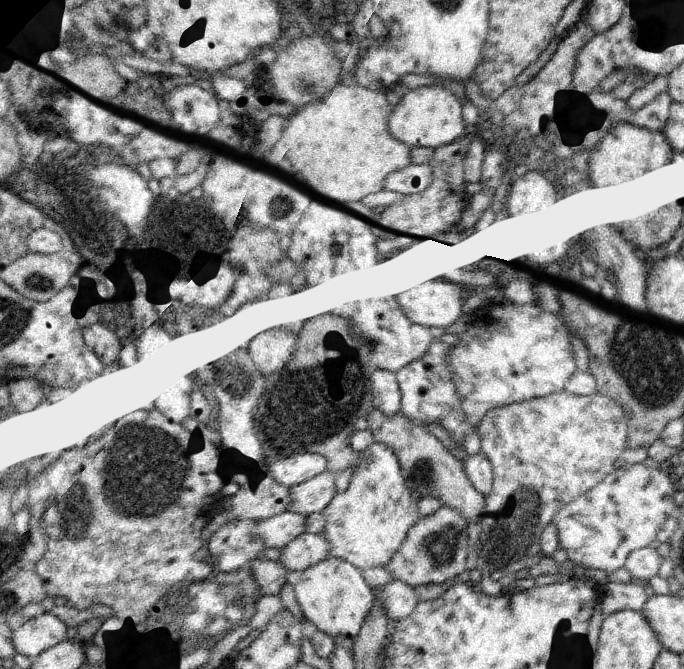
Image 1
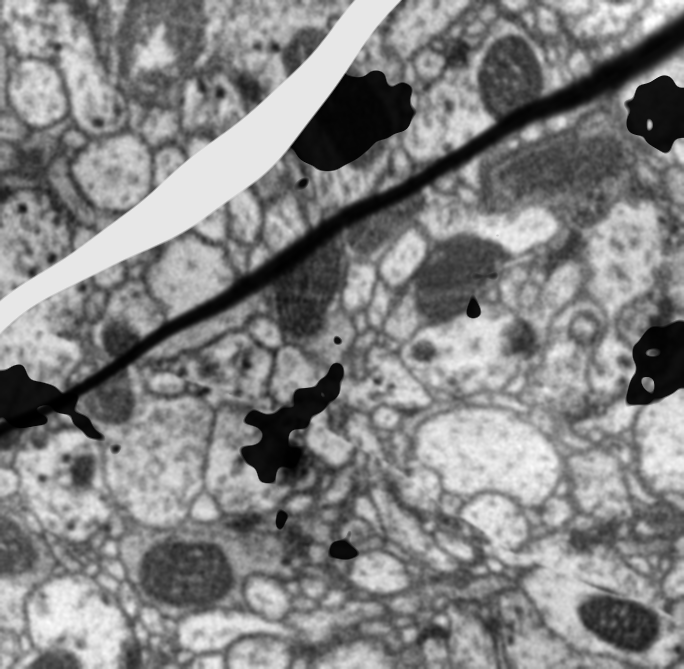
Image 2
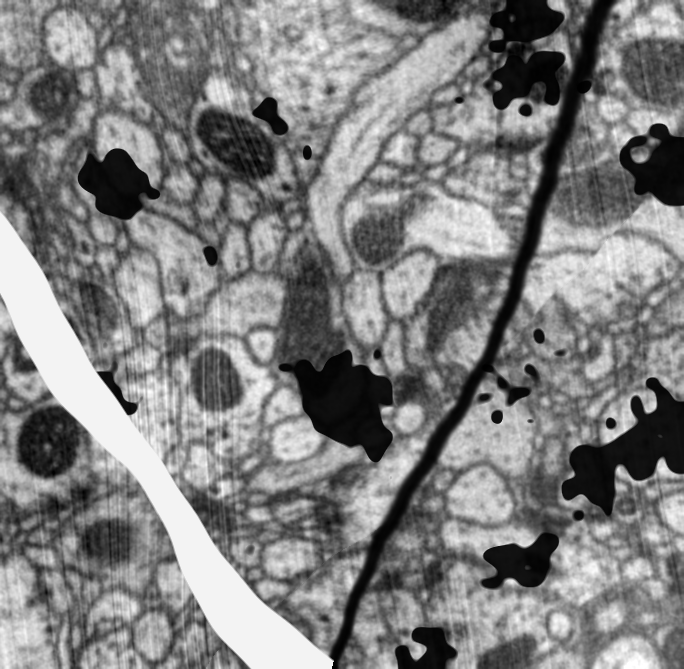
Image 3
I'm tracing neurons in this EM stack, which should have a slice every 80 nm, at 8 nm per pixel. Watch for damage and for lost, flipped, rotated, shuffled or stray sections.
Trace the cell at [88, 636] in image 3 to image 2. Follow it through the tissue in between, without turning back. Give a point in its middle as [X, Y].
[212, 632]

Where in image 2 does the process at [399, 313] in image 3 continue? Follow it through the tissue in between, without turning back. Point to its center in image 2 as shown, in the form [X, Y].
[408, 255]

